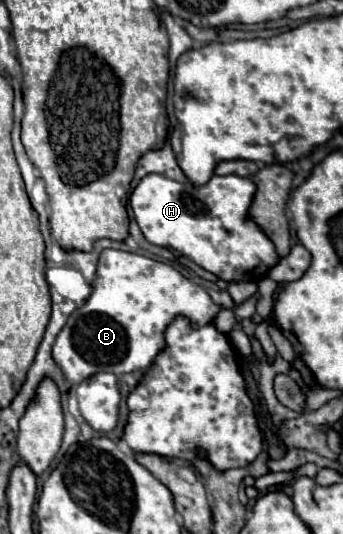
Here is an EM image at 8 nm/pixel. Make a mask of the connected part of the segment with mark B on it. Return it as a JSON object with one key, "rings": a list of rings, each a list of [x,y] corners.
{"rings":[[[105,249],[97,263],[97,275],[91,285],[91,295],[81,309],[75,309],[69,315],[69,321],[57,335],[53,343],[53,359],[70,386],[78,385],[83,379],[99,371],[109,371],[117,377],[137,369],[147,371],[153,365],[153,359],[161,351],[165,351],[165,329],[173,323],[173,319],[185,317],[191,327],[203,327],[211,323],[219,309],[221,307],[213,303],[203,287],[191,283],[170,264],[137,253]]]}

